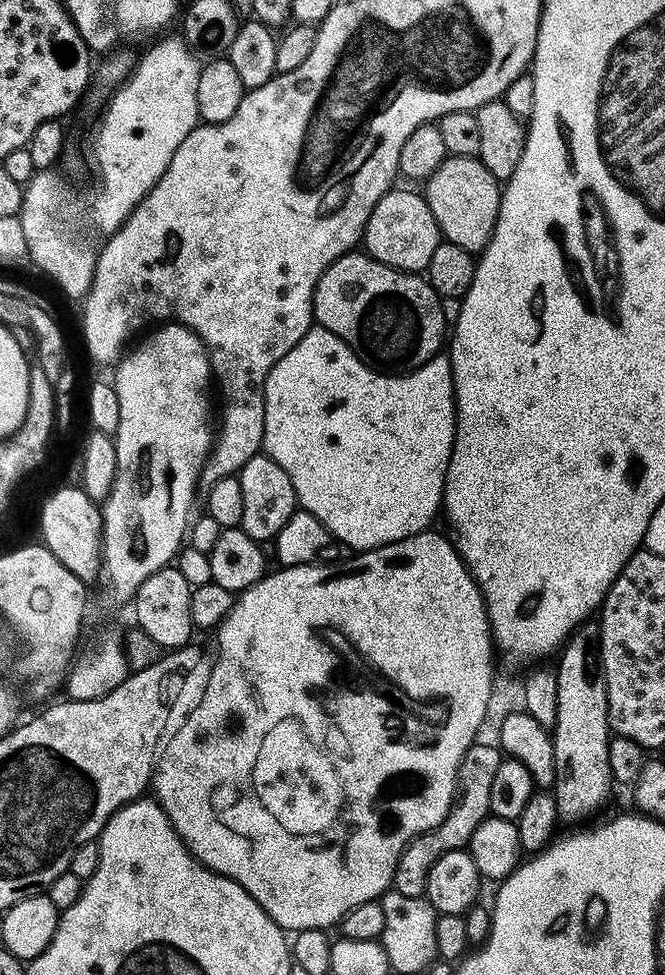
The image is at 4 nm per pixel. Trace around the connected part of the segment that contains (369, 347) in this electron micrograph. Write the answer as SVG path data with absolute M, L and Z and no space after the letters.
M353 250L333 262L322 278L318 278L312 295L315 323L342 338L342 342L350 345L365 364L389 374L412 372L441 355L446 344L444 305L445 301L423 275L386 266L363 250Z

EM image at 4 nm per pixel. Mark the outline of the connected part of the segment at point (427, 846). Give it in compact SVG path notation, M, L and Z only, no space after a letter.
M477 742L470 745L460 763L458 778L456 779L456 799L445 820L428 832L415 836L400 855L400 868L409 868L412 872L426 874L433 862L442 854L459 848L467 849L474 830L490 815L490 789L494 786L494 774L498 774L498 766L502 759L502 752L495 743L483 744Z

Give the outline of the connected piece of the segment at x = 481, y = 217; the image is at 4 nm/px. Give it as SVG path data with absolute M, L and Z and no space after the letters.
M448 155L442 166L430 174L423 185L422 195L430 206L430 214L434 214L438 222L441 237L470 253L479 254L494 234L501 191L501 181L496 180L477 157Z

